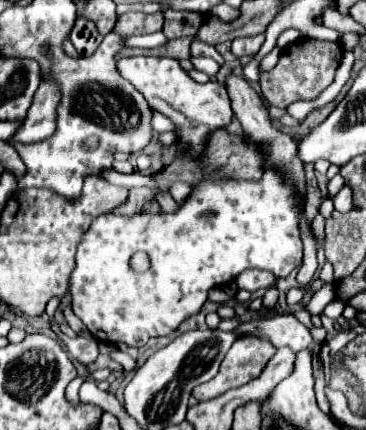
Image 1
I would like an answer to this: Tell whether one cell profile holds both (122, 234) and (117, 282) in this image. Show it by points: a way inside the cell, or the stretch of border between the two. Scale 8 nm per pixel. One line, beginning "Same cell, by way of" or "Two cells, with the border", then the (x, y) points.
Same cell, by way of (119, 260)

